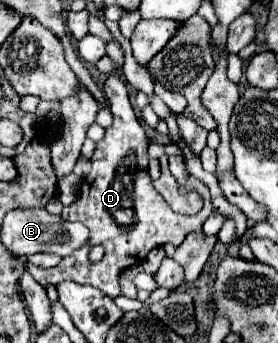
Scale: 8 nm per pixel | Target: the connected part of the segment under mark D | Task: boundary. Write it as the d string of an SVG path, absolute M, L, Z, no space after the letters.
M111 40L107 44L107 56L113 60L115 70L109 74L103 92L109 100L111 112L113 112L113 124L105 130L105 138L97 142L93 158L91 158L91 172L85 178L87 186L81 186L79 198L63 208L61 218L69 222L83 222L89 228L89 244L103 244L105 246L105 256L97 264L89 264L89 246L79 248L71 256L63 258L55 268L41 270L33 264L29 264L29 272L33 278L47 286L47 284L59 284L63 280L73 280L79 284L91 284L99 290L103 290L109 298L119 296L119 274L131 266L137 266L143 262L143 258L153 250L155 246L163 246L171 242L173 246L179 246L183 238L189 232L201 230L203 222L209 218L213 212L211 200L209 200L209 190L201 180L192 175L187 175L185 171L184 157L172 155L168 162L170 171L176 179L179 179L180 185L184 185L186 191L196 190L203 198L203 210L193 214L193 216L183 216L183 214L173 214L169 210L169 204L159 196L159 192L151 184L151 176L147 172L147 146L149 138L139 124L131 102L129 94L125 88L125 82L121 80L119 72L123 70L123 48L117 40Z

